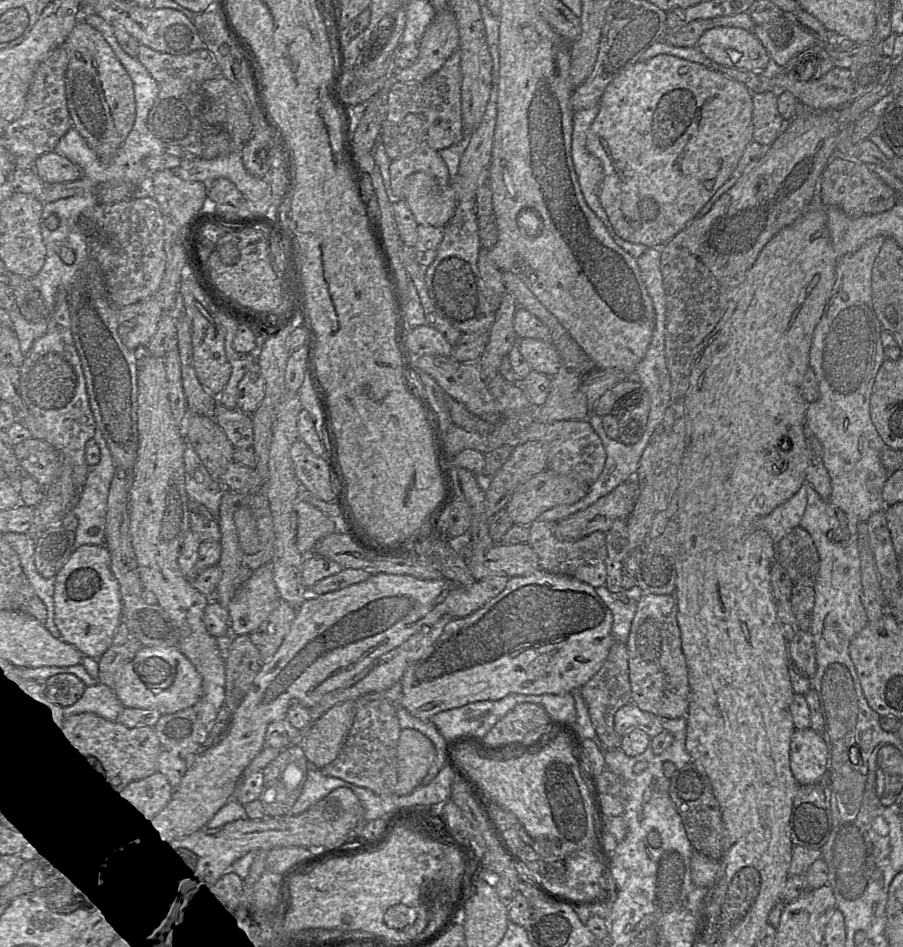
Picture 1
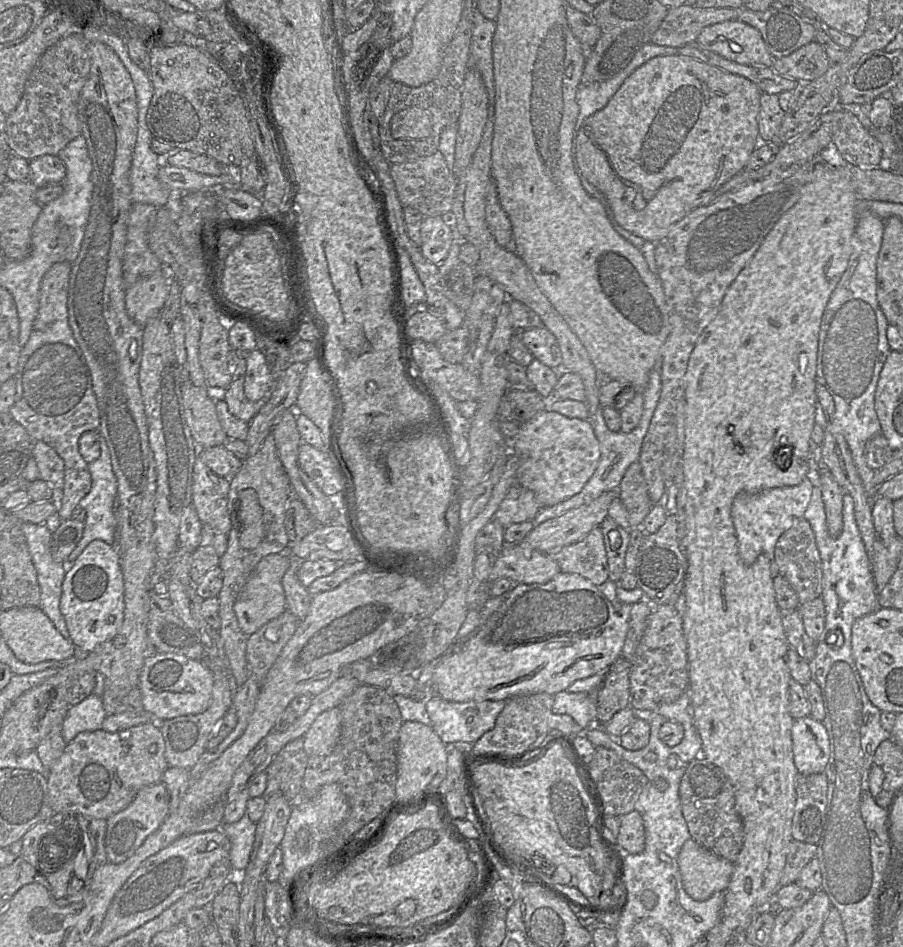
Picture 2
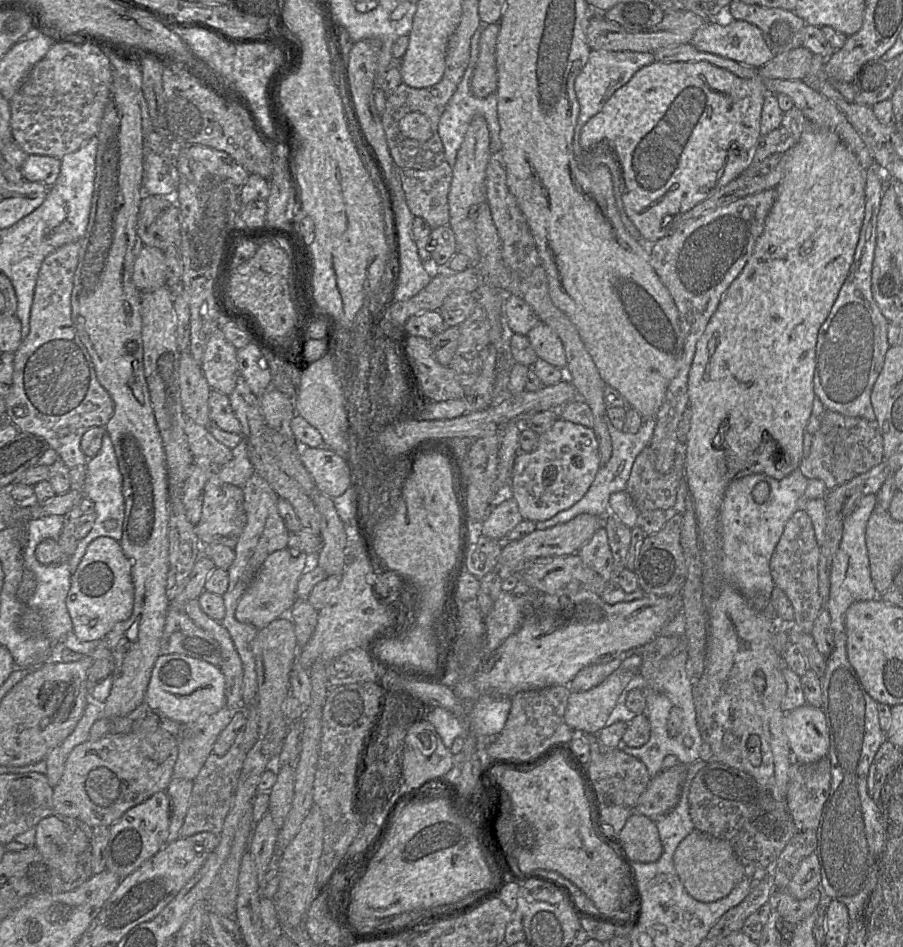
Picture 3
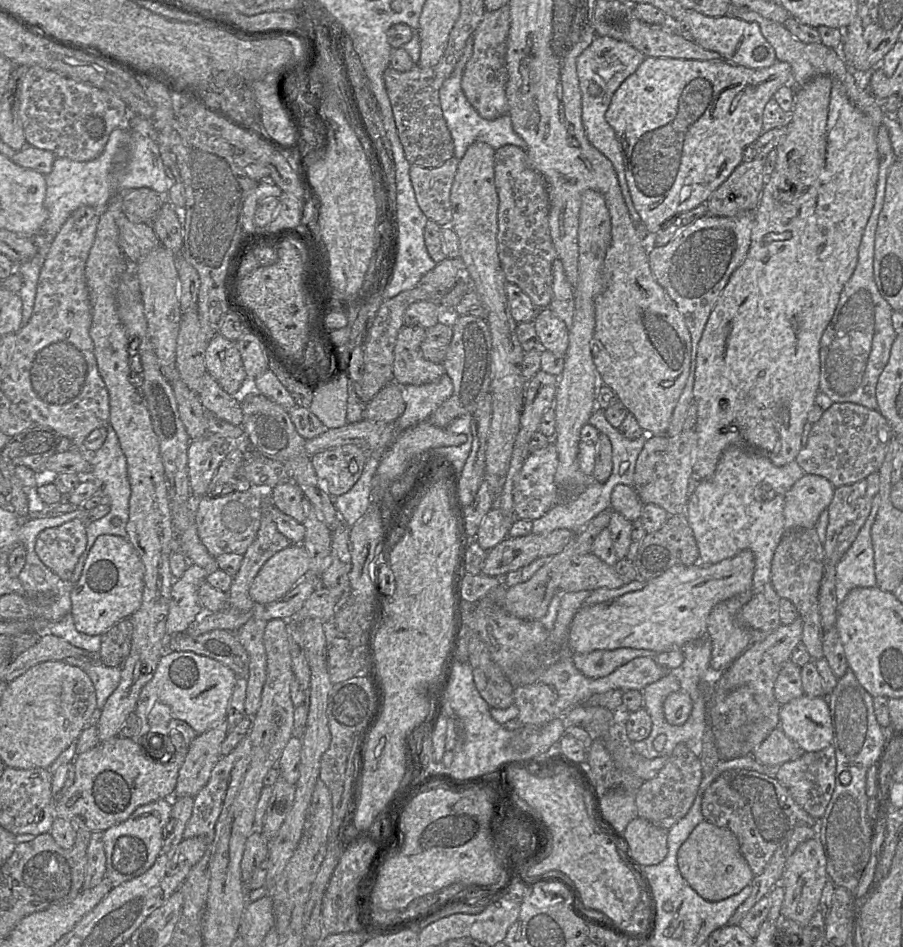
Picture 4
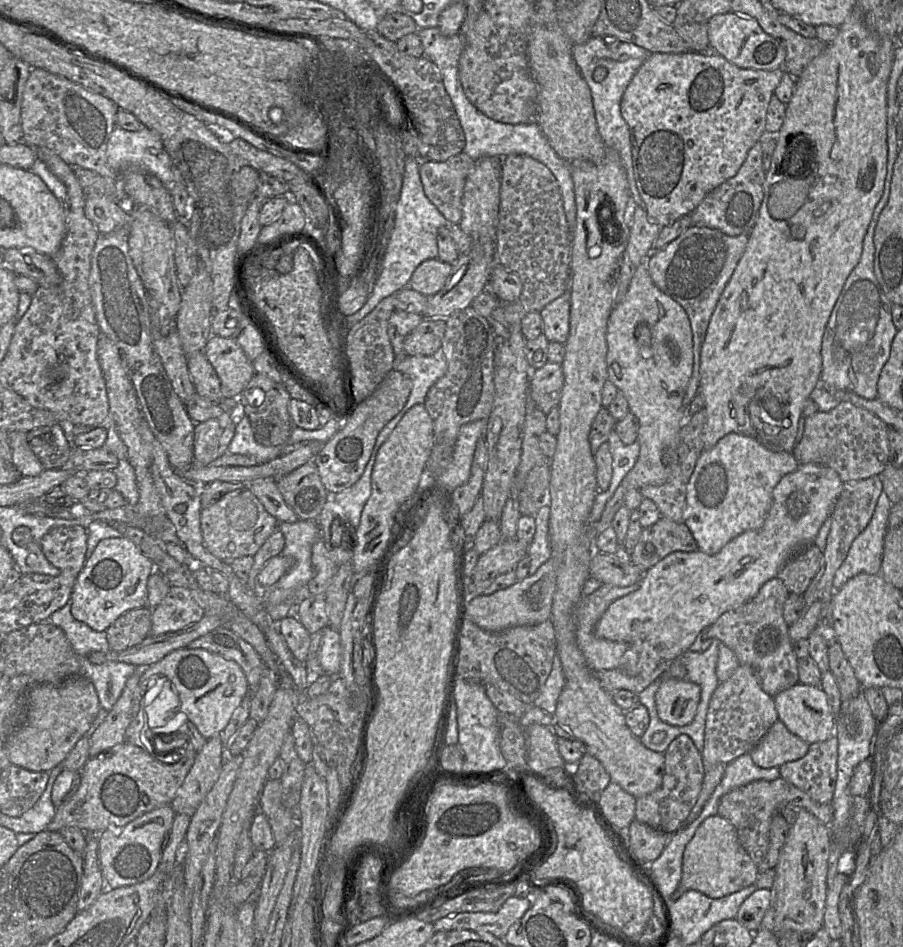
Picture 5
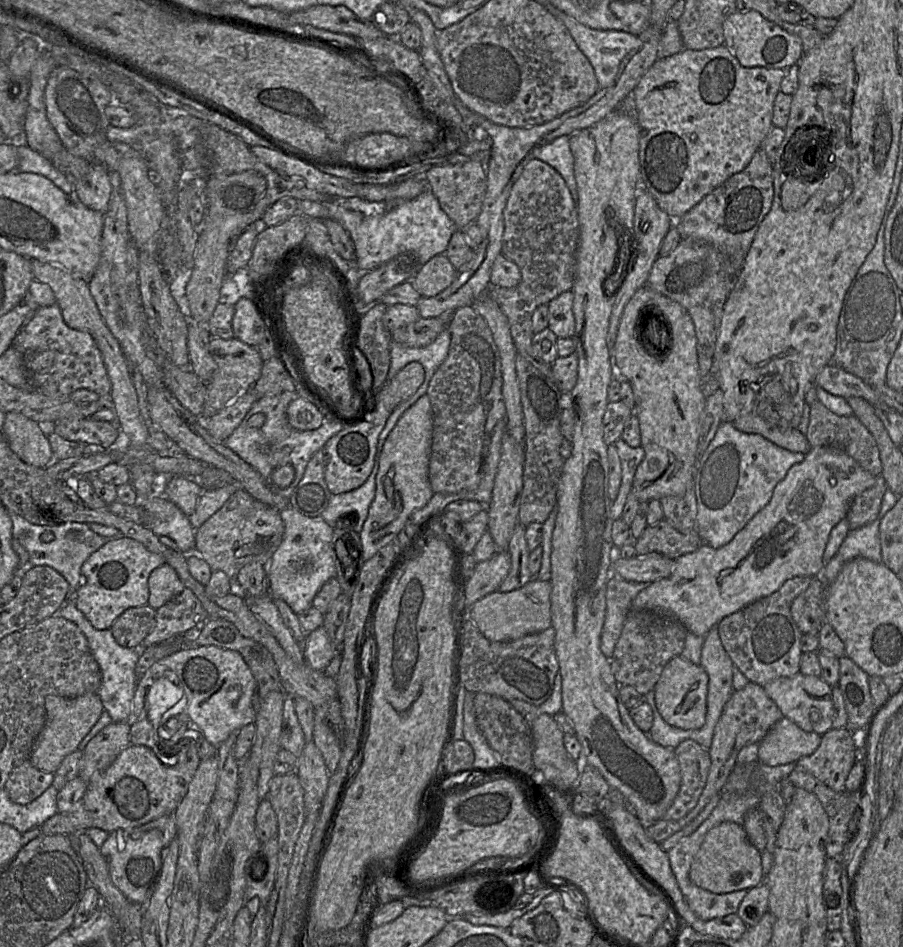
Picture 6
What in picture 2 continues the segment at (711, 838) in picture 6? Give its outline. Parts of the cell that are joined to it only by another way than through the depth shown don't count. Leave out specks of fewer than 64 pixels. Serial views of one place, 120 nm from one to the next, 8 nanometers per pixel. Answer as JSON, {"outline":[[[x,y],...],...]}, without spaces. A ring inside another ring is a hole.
{"outline":[[[688,839],[678,854],[678,867],[686,893],[696,901],[705,901],[716,892],[725,892],[734,871],[734,863],[723,859]]]}

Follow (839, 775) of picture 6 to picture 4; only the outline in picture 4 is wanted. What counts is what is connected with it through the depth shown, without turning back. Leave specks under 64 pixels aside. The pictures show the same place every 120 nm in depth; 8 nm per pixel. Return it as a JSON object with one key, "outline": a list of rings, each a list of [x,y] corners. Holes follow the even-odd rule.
{"outline":[[[832,745],[815,752],[801,752],[797,757],[774,769],[774,777],[790,793],[792,798],[810,816],[820,819],[835,788],[836,757]]]}

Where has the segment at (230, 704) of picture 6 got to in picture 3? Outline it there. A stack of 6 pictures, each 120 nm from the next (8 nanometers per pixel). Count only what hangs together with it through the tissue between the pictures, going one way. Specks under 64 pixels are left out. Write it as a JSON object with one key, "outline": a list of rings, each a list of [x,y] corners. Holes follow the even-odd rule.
{"outline":[[[185,654],[160,655],[154,664],[144,702],[179,723],[195,722],[226,705],[225,677],[220,667],[207,661]]]}

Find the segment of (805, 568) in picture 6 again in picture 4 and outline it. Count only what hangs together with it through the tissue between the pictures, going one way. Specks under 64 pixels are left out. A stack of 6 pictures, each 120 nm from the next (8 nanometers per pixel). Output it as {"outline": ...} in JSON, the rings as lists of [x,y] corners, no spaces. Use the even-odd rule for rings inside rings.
{"outline":[[[805,473],[785,495],[786,532],[815,528],[821,512],[828,509],[834,490],[835,487],[826,478]],[[750,550],[713,565],[700,563],[691,566],[675,565],[662,575],[645,583],[642,590],[590,606],[582,606],[574,615],[566,648],[571,653],[590,653],[595,650],[634,648],[663,653],[681,647],[706,635],[706,622],[712,608],[719,602],[750,590],[754,571],[754,556]]]}

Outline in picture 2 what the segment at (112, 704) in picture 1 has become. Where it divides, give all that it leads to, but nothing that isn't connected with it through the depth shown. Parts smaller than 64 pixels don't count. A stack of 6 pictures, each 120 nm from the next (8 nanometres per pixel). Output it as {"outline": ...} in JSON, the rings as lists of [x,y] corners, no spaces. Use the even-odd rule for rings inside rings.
{"outline":[[[94,693],[77,705],[71,706],[62,724],[65,742],[70,742],[81,732],[101,729],[107,715],[102,697]]]}

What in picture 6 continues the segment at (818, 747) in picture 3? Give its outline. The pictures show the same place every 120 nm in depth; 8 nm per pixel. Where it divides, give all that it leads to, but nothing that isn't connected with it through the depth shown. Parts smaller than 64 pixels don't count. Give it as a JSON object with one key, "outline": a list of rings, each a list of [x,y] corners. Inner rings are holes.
{"outline":[[[800,672],[792,676],[773,679],[763,686],[767,696],[774,701],[783,717],[792,720],[802,730],[825,734],[832,729],[833,701],[832,687],[820,676],[804,675]]]}

